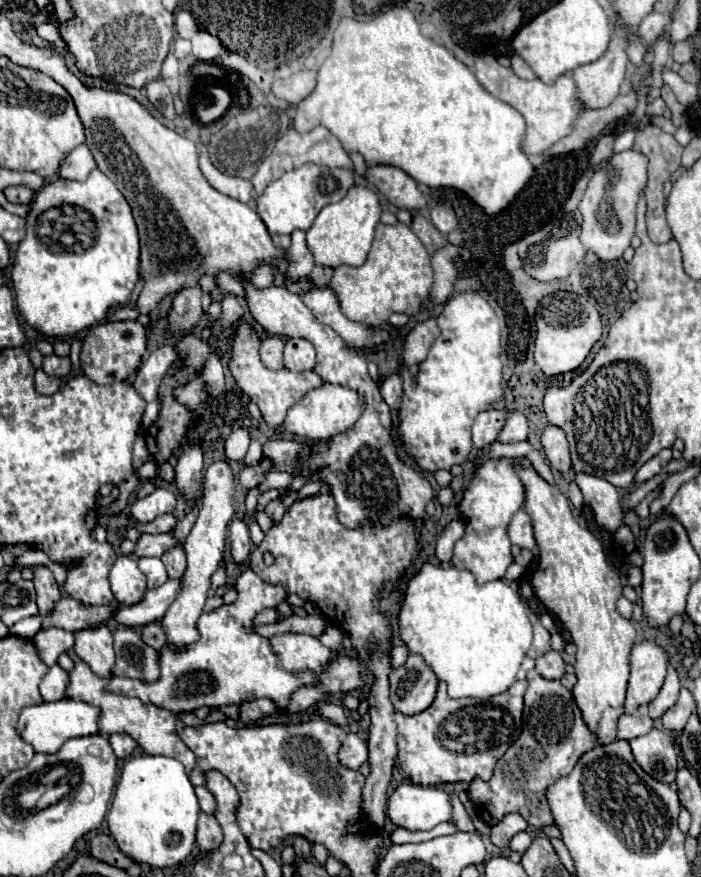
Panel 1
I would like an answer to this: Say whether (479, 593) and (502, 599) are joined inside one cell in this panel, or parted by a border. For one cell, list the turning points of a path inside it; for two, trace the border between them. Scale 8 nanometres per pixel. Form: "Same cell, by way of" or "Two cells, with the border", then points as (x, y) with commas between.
Same cell, by way of (490, 593)

